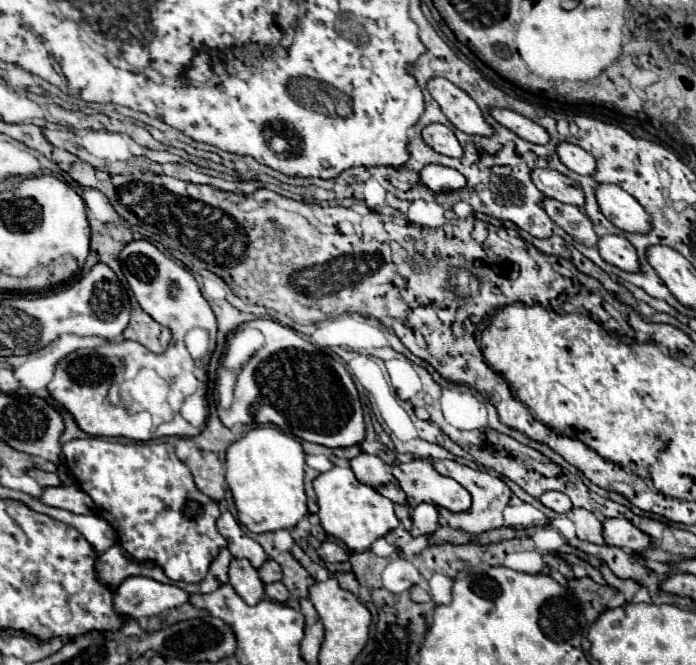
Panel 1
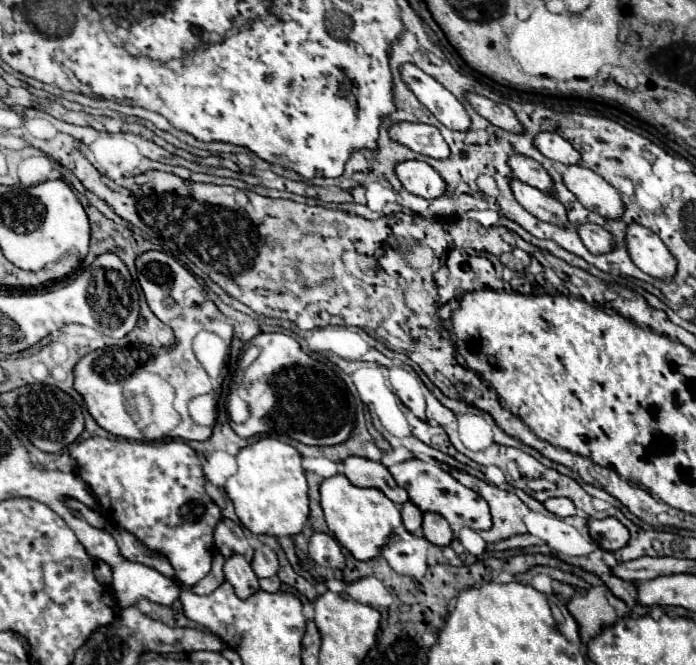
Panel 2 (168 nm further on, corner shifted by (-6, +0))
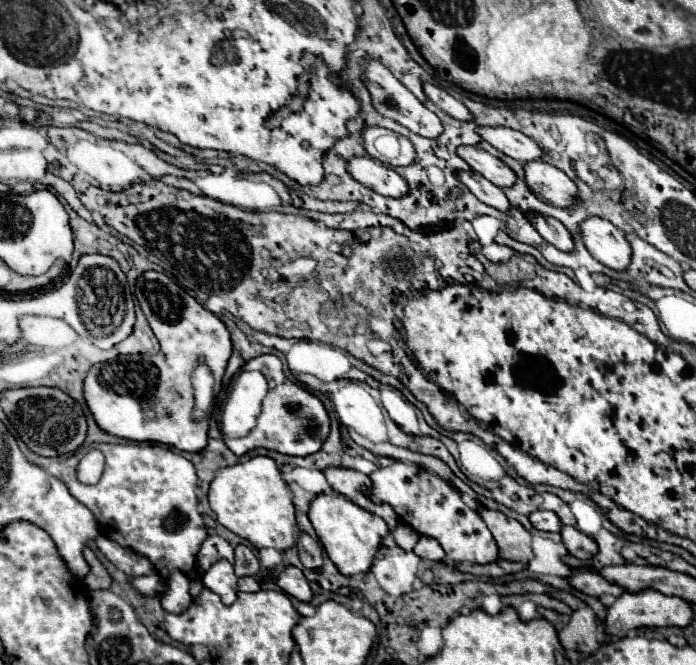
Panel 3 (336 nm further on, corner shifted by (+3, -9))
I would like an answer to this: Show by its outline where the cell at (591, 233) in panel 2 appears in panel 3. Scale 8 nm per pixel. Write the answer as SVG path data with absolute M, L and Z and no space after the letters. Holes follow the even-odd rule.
M531 216L529 222L533 224L533 228L541 234L541 238L545 242L549 242L551 246L559 248L559 250L573 250L573 238L571 234L565 230L565 226L561 222L557 222L555 218L549 218L549 216Z

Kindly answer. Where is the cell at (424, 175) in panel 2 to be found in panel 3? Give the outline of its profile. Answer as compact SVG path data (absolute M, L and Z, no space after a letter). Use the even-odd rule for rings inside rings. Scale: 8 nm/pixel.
M367 156L363 158L351 158L347 160L347 172L353 180L361 182L363 186L391 198L401 198L407 194L407 182L389 166L379 164L377 160L371 160Z

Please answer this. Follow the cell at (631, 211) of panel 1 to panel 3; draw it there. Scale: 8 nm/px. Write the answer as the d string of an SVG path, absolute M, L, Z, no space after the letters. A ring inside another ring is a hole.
M531 160L523 164L523 170L527 186L539 200L561 208L571 206L575 202L577 198L575 182L559 168L543 160Z

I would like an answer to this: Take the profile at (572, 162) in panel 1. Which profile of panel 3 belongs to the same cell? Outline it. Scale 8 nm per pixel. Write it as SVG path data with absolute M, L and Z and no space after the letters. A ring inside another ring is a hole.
M473 122L475 134L479 134L485 142L501 150L503 154L519 160L519 162L529 162L529 160L539 160L541 158L541 148L527 138L525 134L505 128L505 126L483 126Z

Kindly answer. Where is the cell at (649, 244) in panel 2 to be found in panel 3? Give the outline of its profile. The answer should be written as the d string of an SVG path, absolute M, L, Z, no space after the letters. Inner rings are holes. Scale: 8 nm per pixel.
M589 216L579 224L579 232L587 252L591 252L597 262L613 270L625 270L629 266L631 246L623 232L609 220Z

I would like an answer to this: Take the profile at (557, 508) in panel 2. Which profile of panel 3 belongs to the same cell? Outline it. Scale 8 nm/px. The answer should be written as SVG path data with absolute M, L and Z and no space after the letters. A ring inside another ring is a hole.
M537 510L529 516L531 524L541 530L541 532L559 532L561 530L561 522L559 518L553 514L553 512L547 512L547 510Z

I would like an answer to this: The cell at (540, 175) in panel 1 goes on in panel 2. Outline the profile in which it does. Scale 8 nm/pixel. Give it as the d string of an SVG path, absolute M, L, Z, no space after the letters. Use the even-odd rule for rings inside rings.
M512 155L508 159L508 163L514 171L514 177L520 179L522 183L540 189L542 193L548 193L554 187L554 179L550 177L550 173L538 161L528 159L524 155Z

